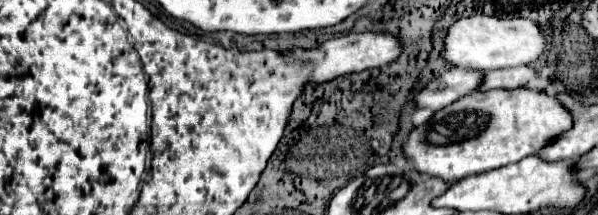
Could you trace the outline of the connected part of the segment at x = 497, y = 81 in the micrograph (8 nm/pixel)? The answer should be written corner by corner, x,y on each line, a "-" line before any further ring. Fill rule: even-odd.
517,66
517,68
503,68
503,70
489,70
485,72
485,82
479,90
491,88
537,88
545,90
553,84
551,78
541,78
531,66

